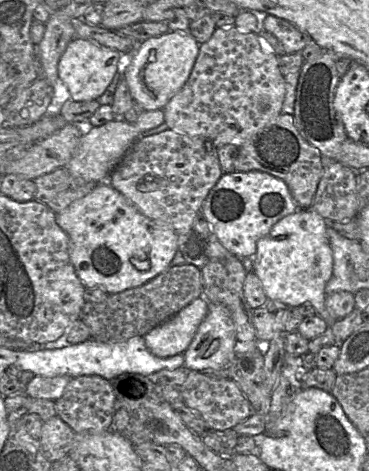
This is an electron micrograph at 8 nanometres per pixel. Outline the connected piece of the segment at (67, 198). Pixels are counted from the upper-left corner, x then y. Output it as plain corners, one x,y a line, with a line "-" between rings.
66,167
57,168
56,170
50,173
37,177
36,179
34,179
34,181
36,183
35,200
46,204
55,213
63,211
73,201
80,199
85,195
87,195
88,193
90,193
97,186
98,183
108,183
108,182
89,182
83,178
72,175

